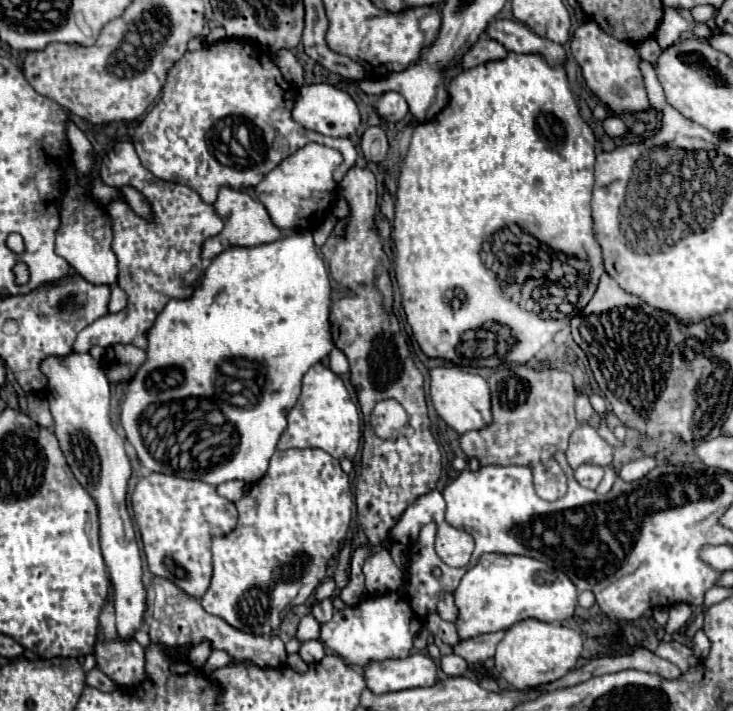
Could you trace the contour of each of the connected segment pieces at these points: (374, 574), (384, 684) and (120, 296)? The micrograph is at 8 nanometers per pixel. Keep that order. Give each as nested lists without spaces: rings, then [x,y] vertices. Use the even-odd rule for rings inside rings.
[[[382,547],[378,553],[366,557],[362,569],[366,577],[368,595],[384,595],[396,591],[404,581],[404,575],[392,561],[388,547]]]
[[[414,653],[406,659],[376,661],[364,669],[364,679],[372,693],[432,687],[436,683],[436,663],[424,653]]]
[[[114,285],[114,287],[112,287],[112,297],[110,297],[108,309],[110,309],[110,313],[118,313],[118,311],[122,311],[124,307],[126,307],[126,293],[124,293],[118,285]]]

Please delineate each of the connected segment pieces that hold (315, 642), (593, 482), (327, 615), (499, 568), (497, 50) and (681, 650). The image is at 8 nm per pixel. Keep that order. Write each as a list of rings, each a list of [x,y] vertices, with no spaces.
[[[310,639],[310,641],[304,641],[298,655],[306,661],[306,663],[316,663],[320,661],[326,653],[324,653],[324,643],[320,639]]]
[[[580,465],[580,469],[574,471],[574,477],[586,489],[596,489],[604,477],[604,469],[596,467],[596,465]]]
[[[322,599],[318,603],[312,605],[312,615],[318,619],[318,623],[328,623],[334,615],[334,607],[332,607],[332,601],[330,599]]]
[[[486,553],[480,557],[476,567],[466,571],[466,575],[460,579],[454,599],[458,607],[458,635],[462,639],[470,639],[482,633],[508,629],[528,617],[546,623],[570,619],[576,611],[578,591],[566,573],[544,565],[542,561],[524,555]]]
[[[482,35],[470,49],[468,53],[462,57],[462,69],[470,69],[470,67],[476,67],[480,63],[486,63],[486,61],[494,61],[494,59],[504,59],[506,57],[506,49],[496,43],[494,39],[488,39],[486,35]]]
[[[662,641],[658,645],[658,649],[656,649],[656,655],[662,657],[662,659],[672,661],[682,671],[688,671],[692,665],[698,663],[698,657],[692,653],[692,649],[686,647],[686,645],[682,645],[682,643],[678,643],[678,641],[670,641],[670,643]]]

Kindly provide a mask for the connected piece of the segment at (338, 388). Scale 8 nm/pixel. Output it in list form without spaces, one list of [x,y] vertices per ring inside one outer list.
[[[316,363],[302,379],[302,393],[298,403],[288,413],[288,427],[280,437],[278,449],[290,447],[318,447],[336,459],[352,459],[360,447],[360,415],[350,399],[342,379],[322,363]]]

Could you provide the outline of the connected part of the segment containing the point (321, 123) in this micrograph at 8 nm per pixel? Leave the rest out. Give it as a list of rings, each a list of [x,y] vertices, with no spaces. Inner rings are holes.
[[[328,83],[300,87],[298,97],[294,101],[294,109],[292,109],[292,119],[304,125],[306,129],[312,129],[316,133],[330,135],[330,137],[350,137],[360,127],[360,113],[352,97],[346,91]]]

